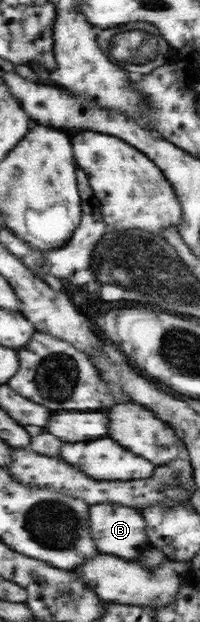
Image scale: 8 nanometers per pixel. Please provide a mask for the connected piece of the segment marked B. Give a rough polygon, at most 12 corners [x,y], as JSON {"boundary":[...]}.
{"boundary":[[91,507],[103,554],[137,559],[152,545],[143,515],[131,507]]}

